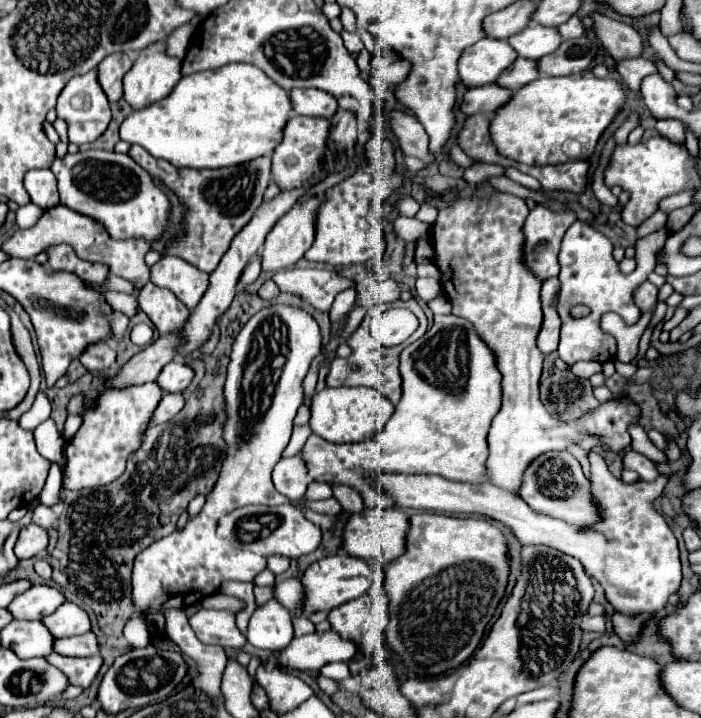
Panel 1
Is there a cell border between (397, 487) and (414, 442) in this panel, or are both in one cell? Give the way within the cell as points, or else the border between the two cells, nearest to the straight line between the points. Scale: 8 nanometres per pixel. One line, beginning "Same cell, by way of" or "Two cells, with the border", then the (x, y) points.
Two cells, with the border (376, 481), (376, 477), (380, 475), (404, 474), (409, 476), (439, 475), (444, 479), (448, 479), (448, 481), (476, 485), (484, 484)

